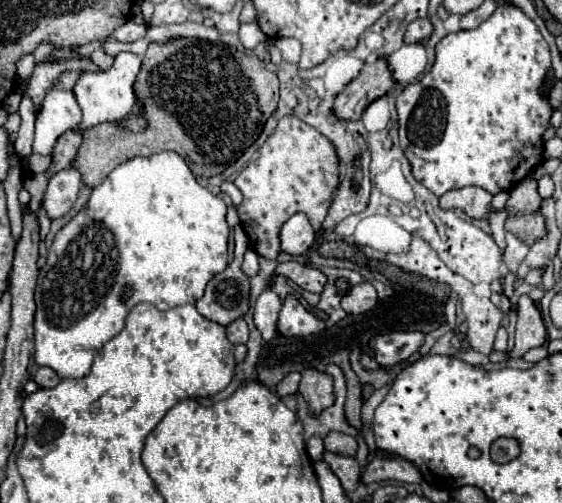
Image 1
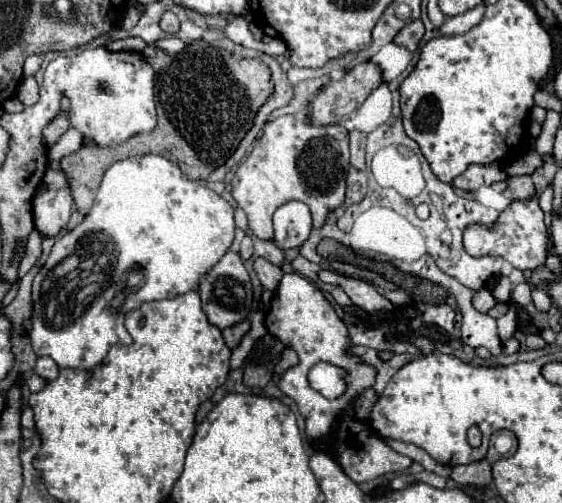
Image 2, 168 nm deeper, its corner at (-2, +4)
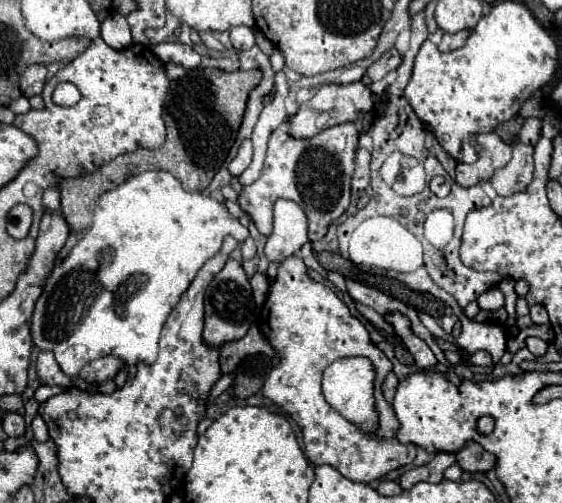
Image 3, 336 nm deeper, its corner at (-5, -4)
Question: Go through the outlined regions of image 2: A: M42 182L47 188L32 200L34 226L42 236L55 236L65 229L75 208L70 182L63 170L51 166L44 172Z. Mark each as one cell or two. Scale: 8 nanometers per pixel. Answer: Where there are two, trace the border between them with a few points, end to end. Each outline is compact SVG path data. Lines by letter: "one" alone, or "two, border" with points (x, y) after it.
A: one

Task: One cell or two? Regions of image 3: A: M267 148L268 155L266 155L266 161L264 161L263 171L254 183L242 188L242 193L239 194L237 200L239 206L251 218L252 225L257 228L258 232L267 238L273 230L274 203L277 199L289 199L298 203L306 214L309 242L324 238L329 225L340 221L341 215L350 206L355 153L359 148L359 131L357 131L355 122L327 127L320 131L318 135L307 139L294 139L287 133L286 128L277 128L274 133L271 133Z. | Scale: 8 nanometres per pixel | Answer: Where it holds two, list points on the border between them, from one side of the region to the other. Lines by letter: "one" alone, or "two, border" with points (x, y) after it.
A: one

